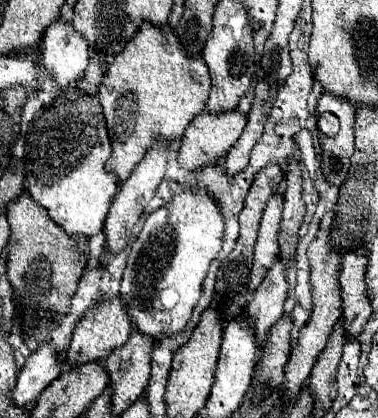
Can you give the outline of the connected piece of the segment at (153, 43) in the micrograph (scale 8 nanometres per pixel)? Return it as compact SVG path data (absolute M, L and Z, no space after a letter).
M143 22L139 32L115 56L99 84L99 100L107 120L113 156L107 170L117 172L123 182L141 160L143 152L151 148L155 136L171 136L171 142L181 138L195 114L205 110L211 88L209 68L201 56L189 56L169 26L153 26Z

